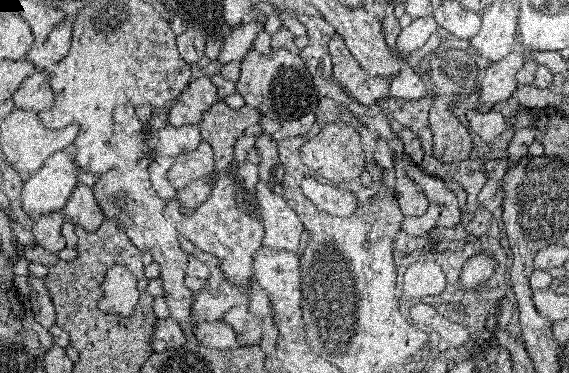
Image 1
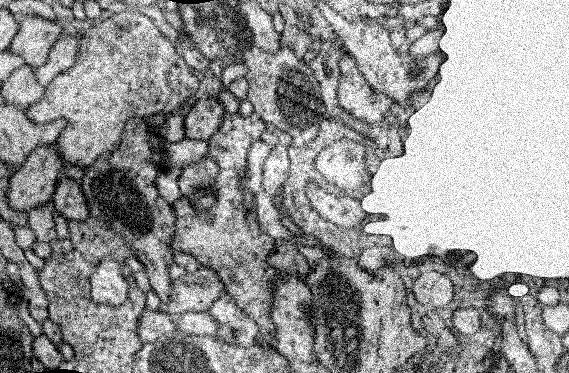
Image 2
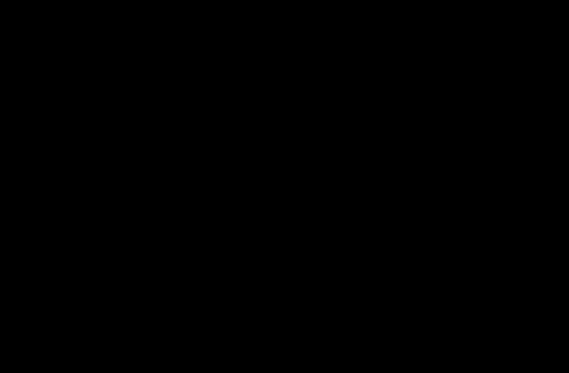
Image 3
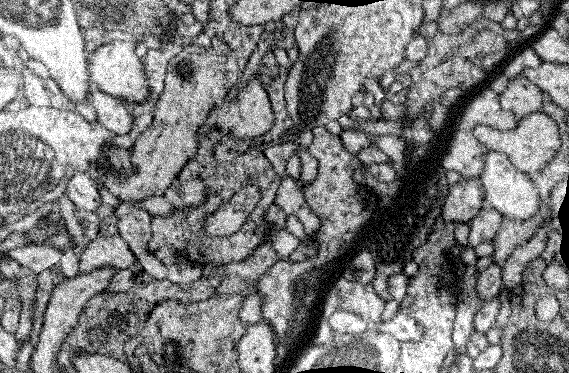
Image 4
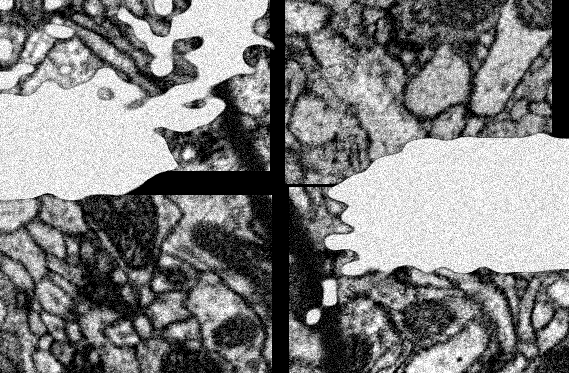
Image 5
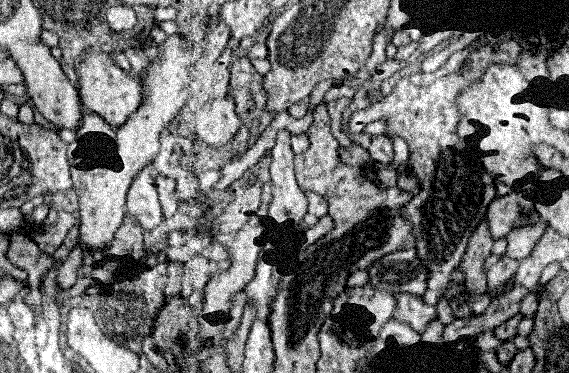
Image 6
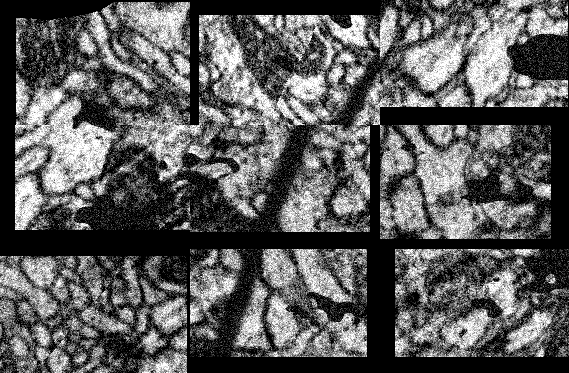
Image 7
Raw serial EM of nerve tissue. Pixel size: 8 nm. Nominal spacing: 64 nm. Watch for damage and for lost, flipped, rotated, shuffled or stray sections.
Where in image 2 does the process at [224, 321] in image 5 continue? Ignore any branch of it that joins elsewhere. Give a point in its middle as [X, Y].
[236, 326]

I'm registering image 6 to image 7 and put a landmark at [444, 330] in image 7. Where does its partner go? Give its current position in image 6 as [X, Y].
[134, 366]

